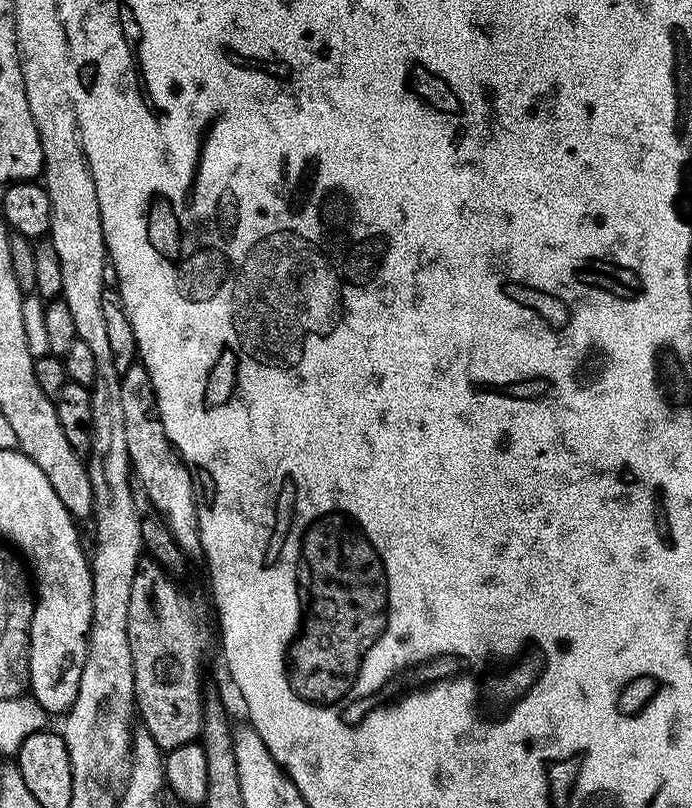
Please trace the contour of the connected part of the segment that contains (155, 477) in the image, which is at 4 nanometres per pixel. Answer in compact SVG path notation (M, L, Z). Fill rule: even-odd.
M137 362L130 366L120 377L122 386L122 415L126 422L126 450L128 451L128 461L132 463L132 474L137 485L144 487L144 496L153 504L151 506L160 516L163 517L166 526L169 527L170 534L173 535L174 542L177 543L185 557L203 557L202 538L200 537L200 527L198 526L198 488L194 483L194 473L183 460L180 453L173 448L168 441L166 430L162 426L159 416L156 414L156 395L154 386L150 382L150 374L144 369L143 364Z

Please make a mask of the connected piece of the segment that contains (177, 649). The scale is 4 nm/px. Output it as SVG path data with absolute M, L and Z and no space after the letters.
M155 562L141 563L134 574L134 586L130 586L130 614L128 637L130 658L134 670L135 711L142 727L154 738L162 750L191 744L200 735L203 722L202 685L200 686L200 659L208 644L208 624L196 604L191 604L180 593L180 588L171 575Z

